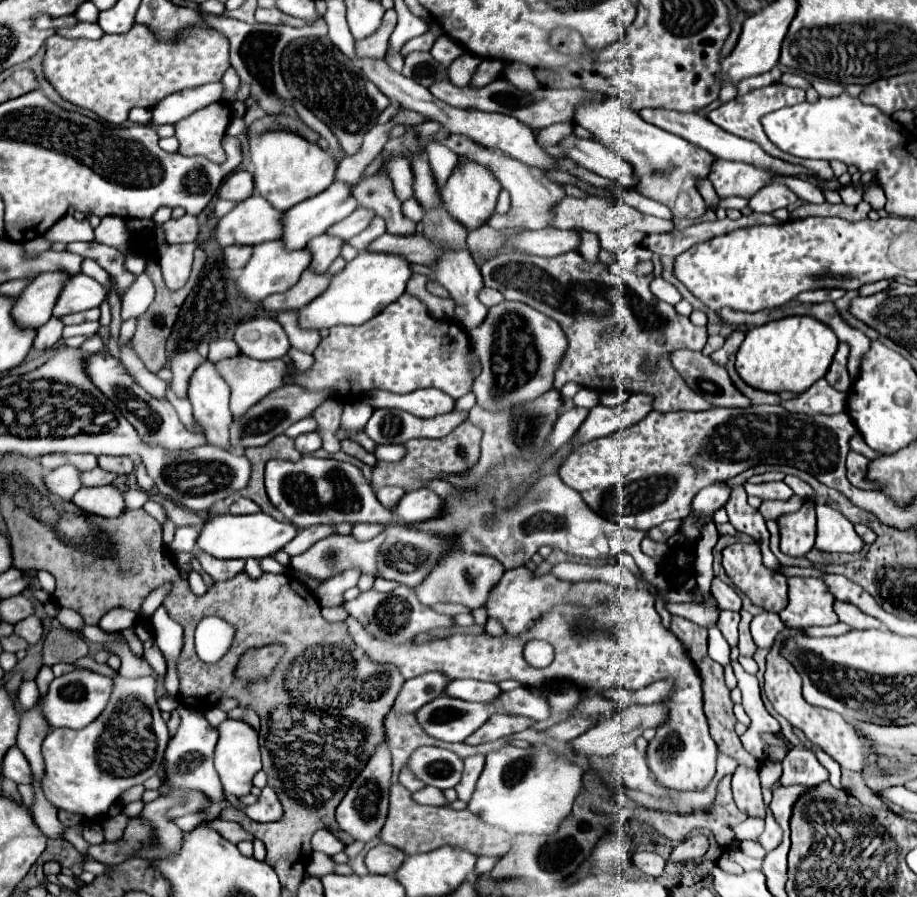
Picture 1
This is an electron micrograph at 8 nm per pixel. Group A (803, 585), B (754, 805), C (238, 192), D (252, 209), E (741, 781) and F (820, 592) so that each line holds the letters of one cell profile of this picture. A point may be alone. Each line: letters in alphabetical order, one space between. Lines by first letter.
A F
B E
C
D

